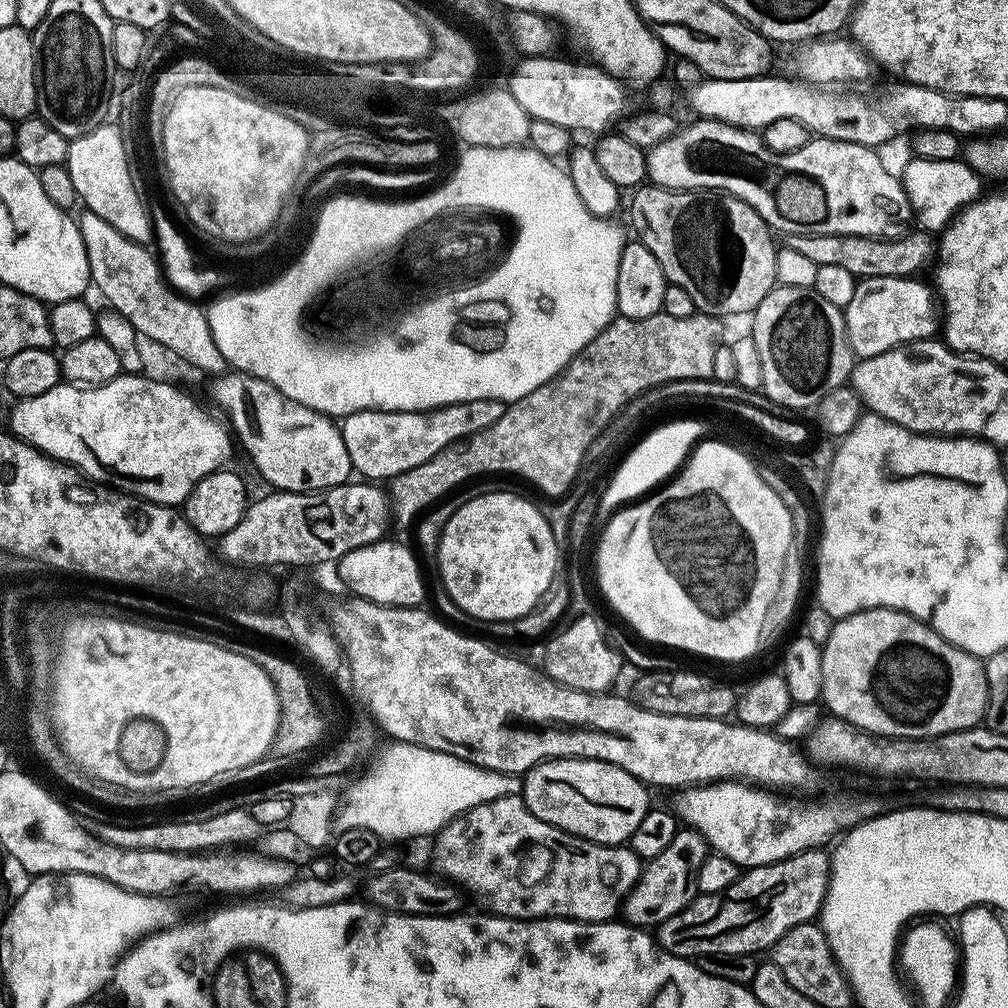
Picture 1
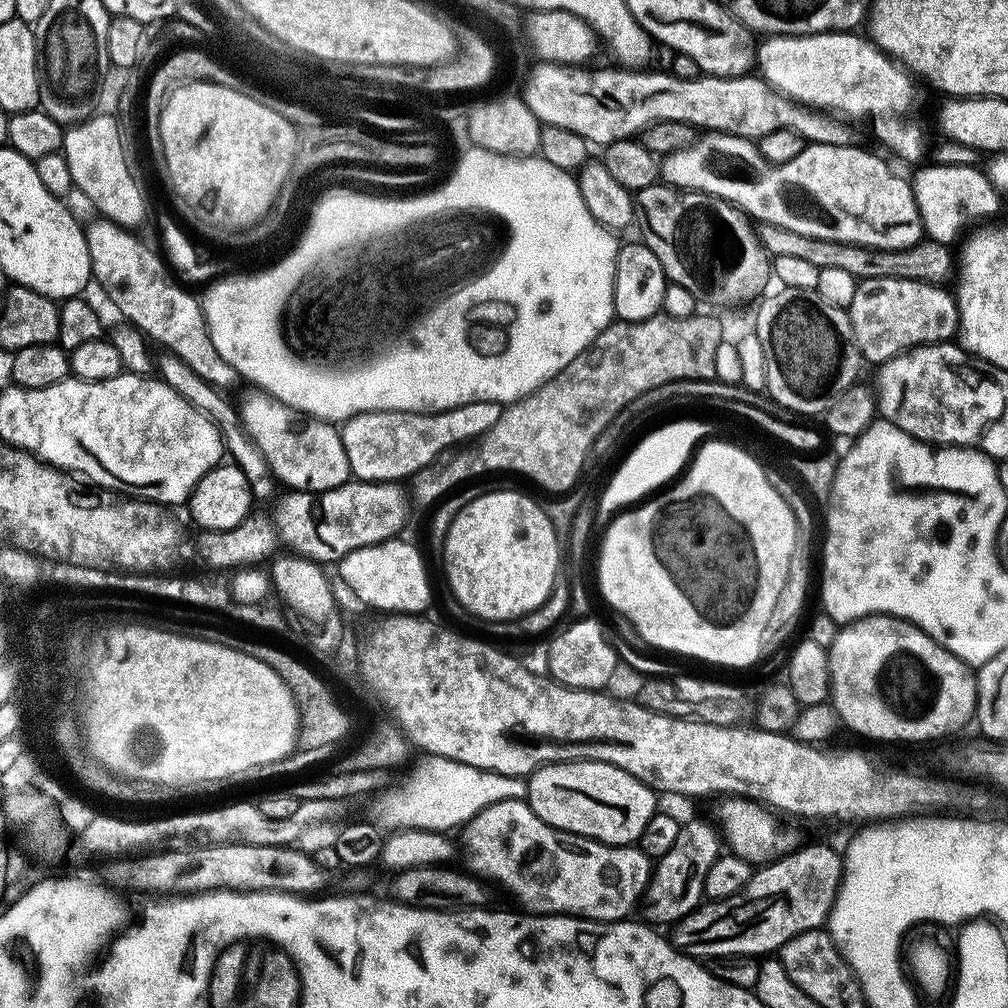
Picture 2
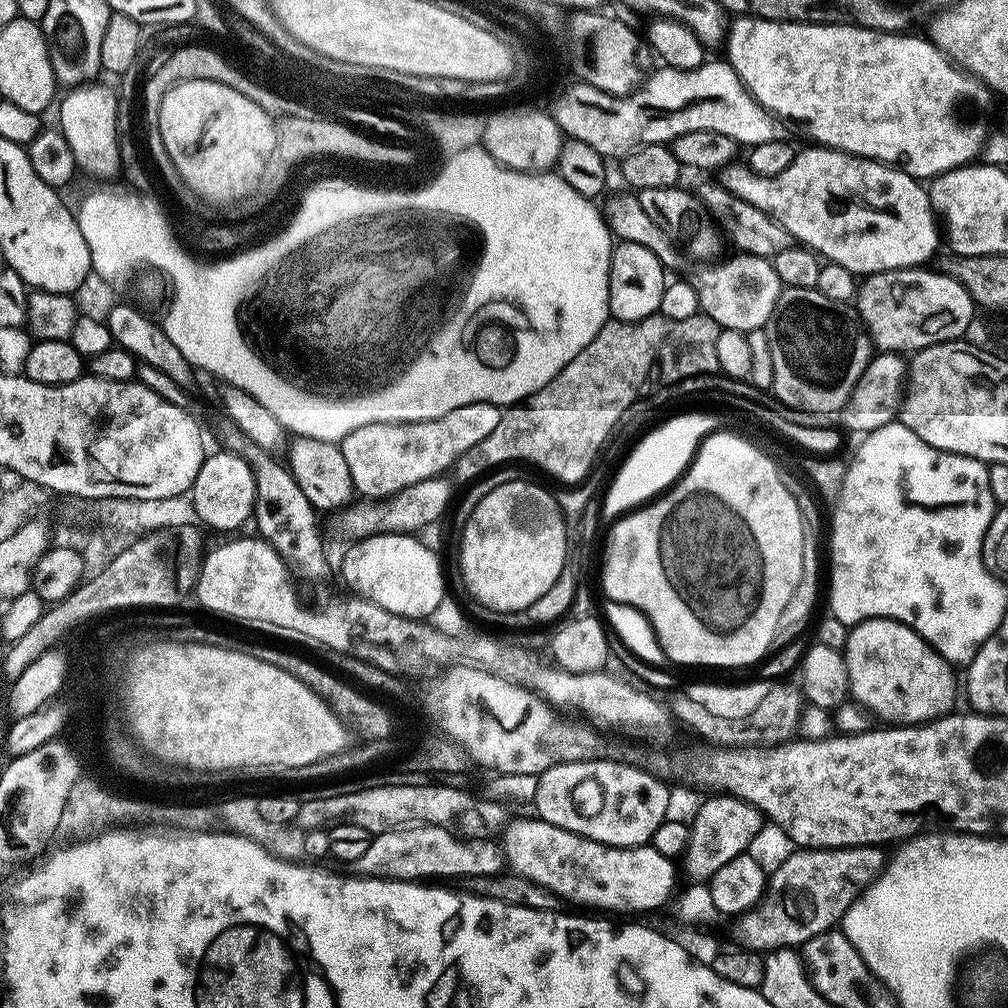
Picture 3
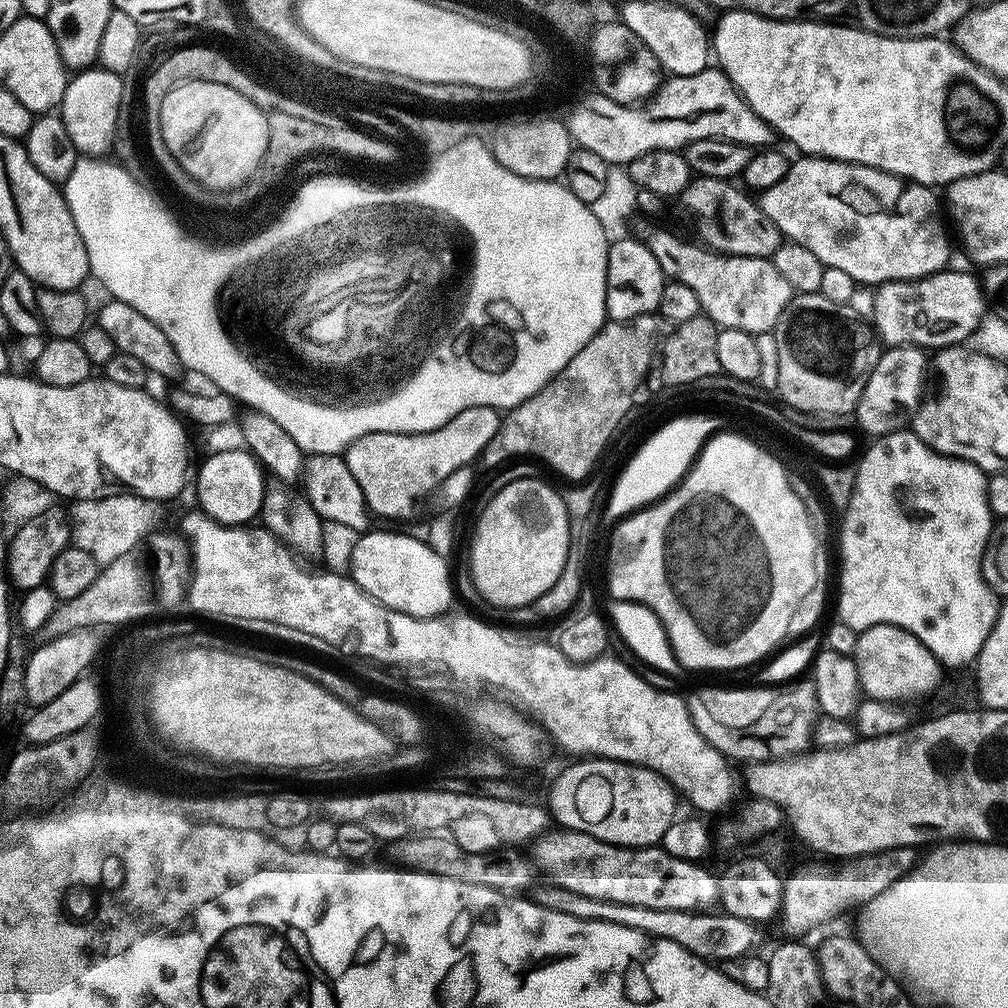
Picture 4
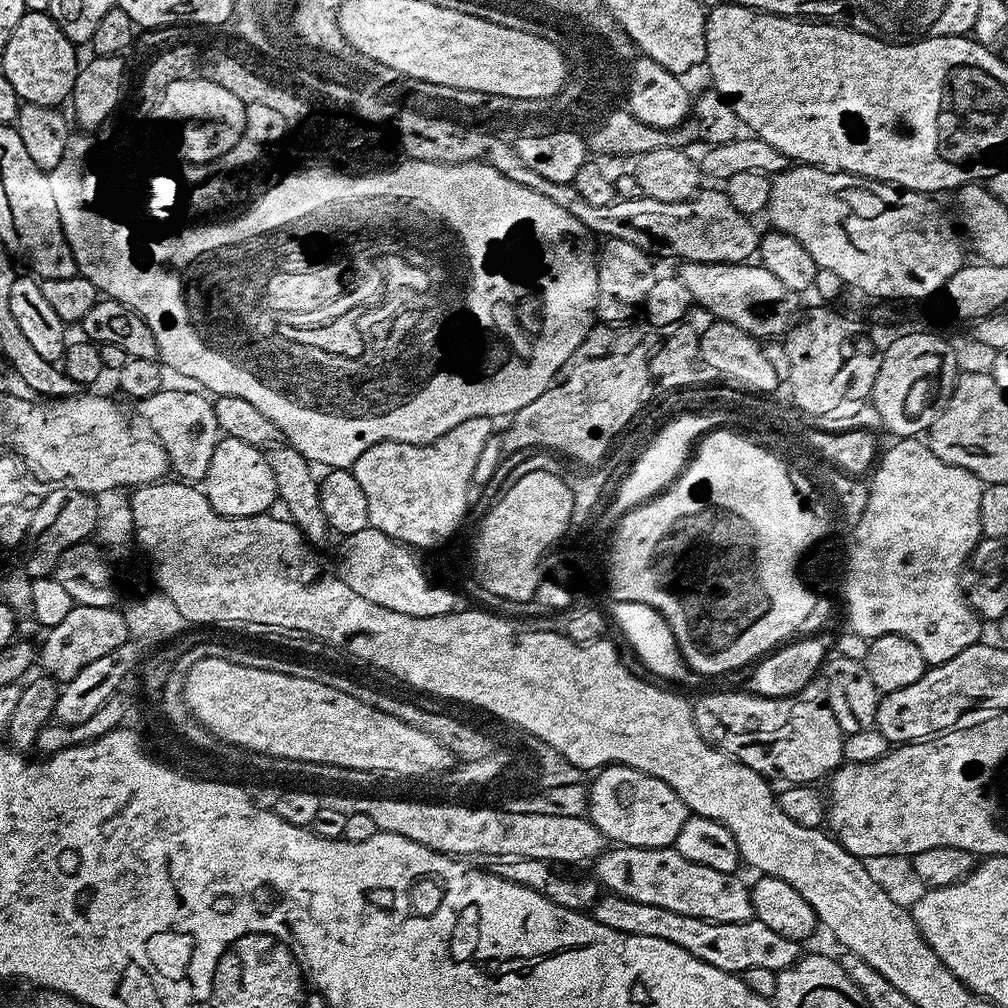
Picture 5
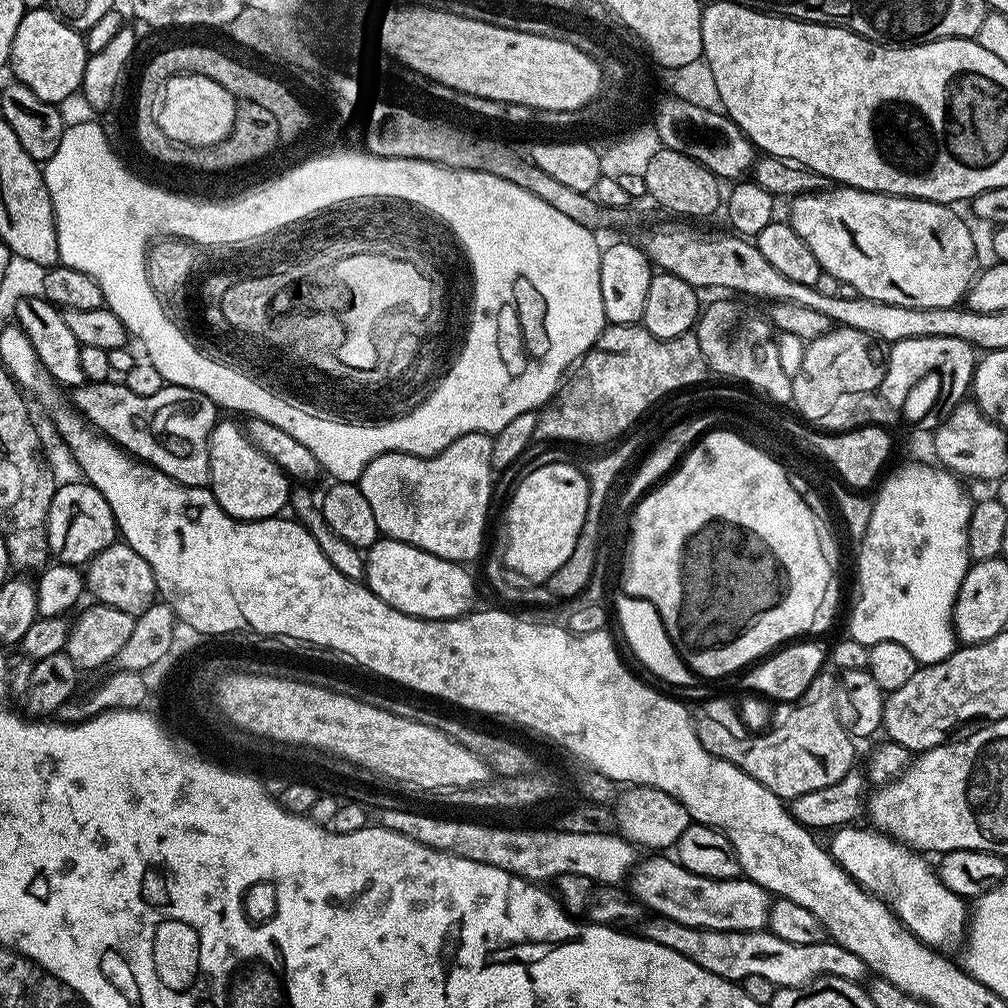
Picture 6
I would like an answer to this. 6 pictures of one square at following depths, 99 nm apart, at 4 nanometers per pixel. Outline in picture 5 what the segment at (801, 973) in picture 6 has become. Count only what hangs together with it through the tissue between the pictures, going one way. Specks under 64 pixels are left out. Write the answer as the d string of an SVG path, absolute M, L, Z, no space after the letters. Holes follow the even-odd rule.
M615 894L601 895L591 905L590 915L602 926L610 926L610 930L674 942L674 946L682 946L686 954L694 954L694 958L733 974L742 974L750 970L750 966L766 966L777 973L795 964L802 955L801 945L797 941L772 932L770 926L755 918L723 924L690 914L678 914L678 910L666 910L662 906L650 906L646 902L634 902Z

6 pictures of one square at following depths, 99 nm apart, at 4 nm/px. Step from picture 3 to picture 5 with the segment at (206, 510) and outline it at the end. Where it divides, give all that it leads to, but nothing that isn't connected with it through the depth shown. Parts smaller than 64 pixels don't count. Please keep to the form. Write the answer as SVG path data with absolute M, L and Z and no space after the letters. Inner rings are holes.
M224 436L216 446L202 481L202 491L220 516L262 516L278 500L274 474L265 453L246 442L238 442L233 436Z

